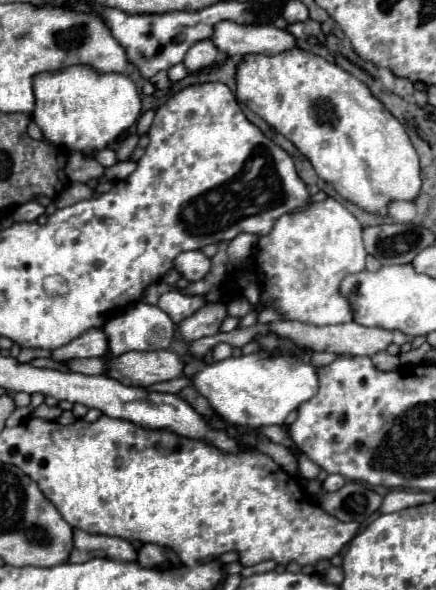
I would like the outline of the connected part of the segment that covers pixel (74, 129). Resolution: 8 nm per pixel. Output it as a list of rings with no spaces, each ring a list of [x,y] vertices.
[[[70,65],[58,71],[34,75],[34,99],[36,107],[32,117],[42,129],[44,139],[86,155],[116,141],[138,121],[142,111],[138,89],[128,75],[100,73],[90,65]]]

